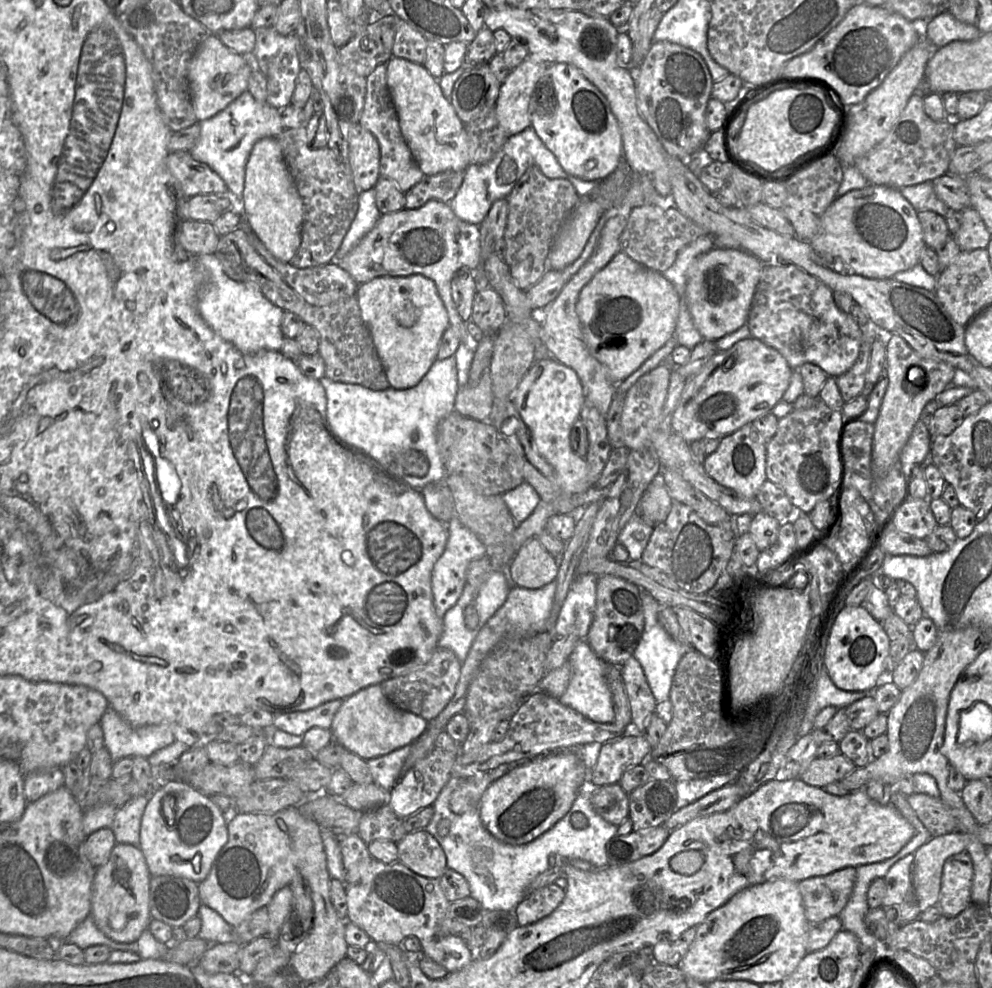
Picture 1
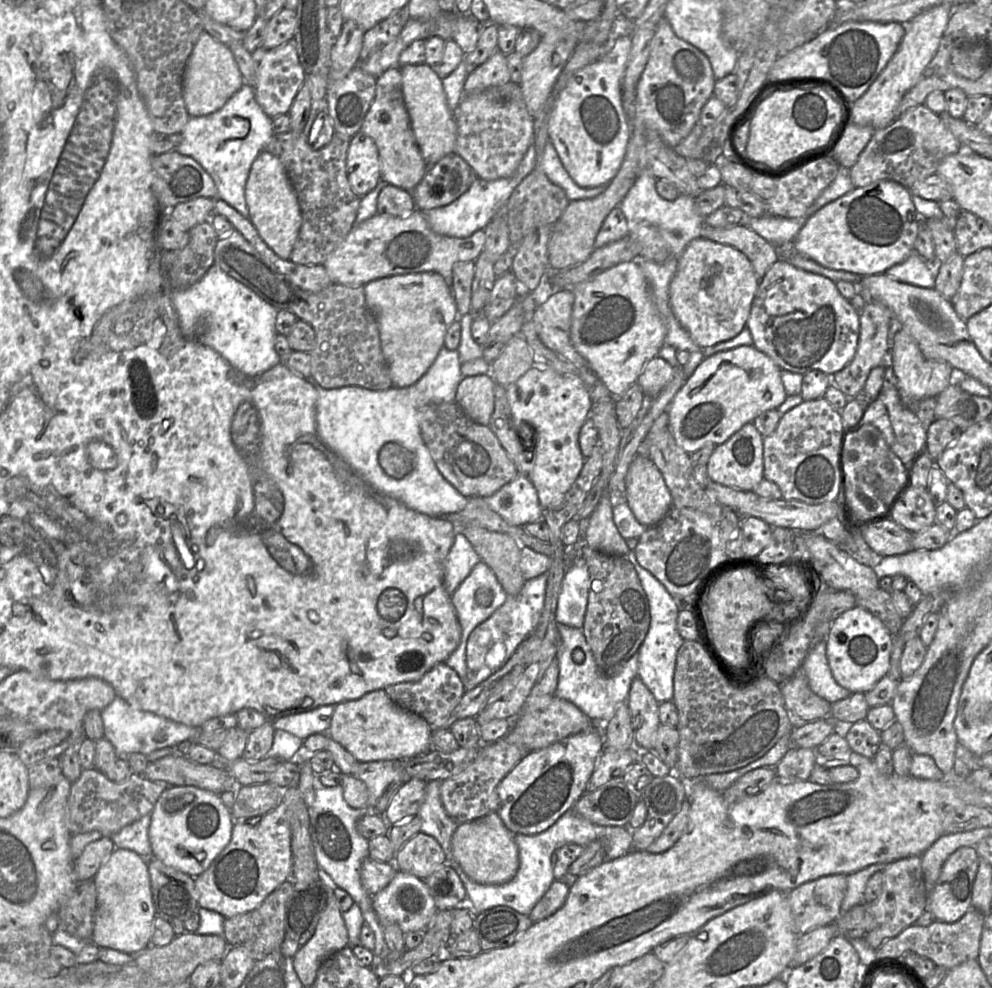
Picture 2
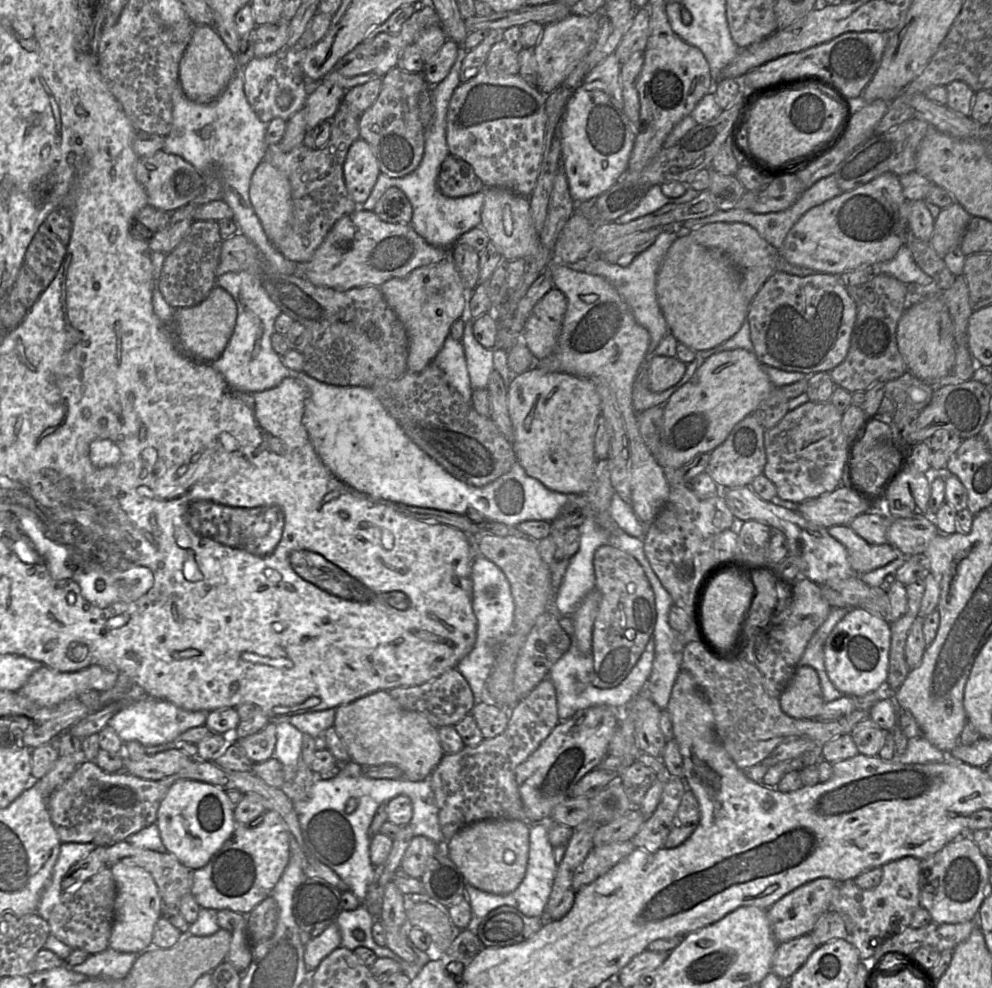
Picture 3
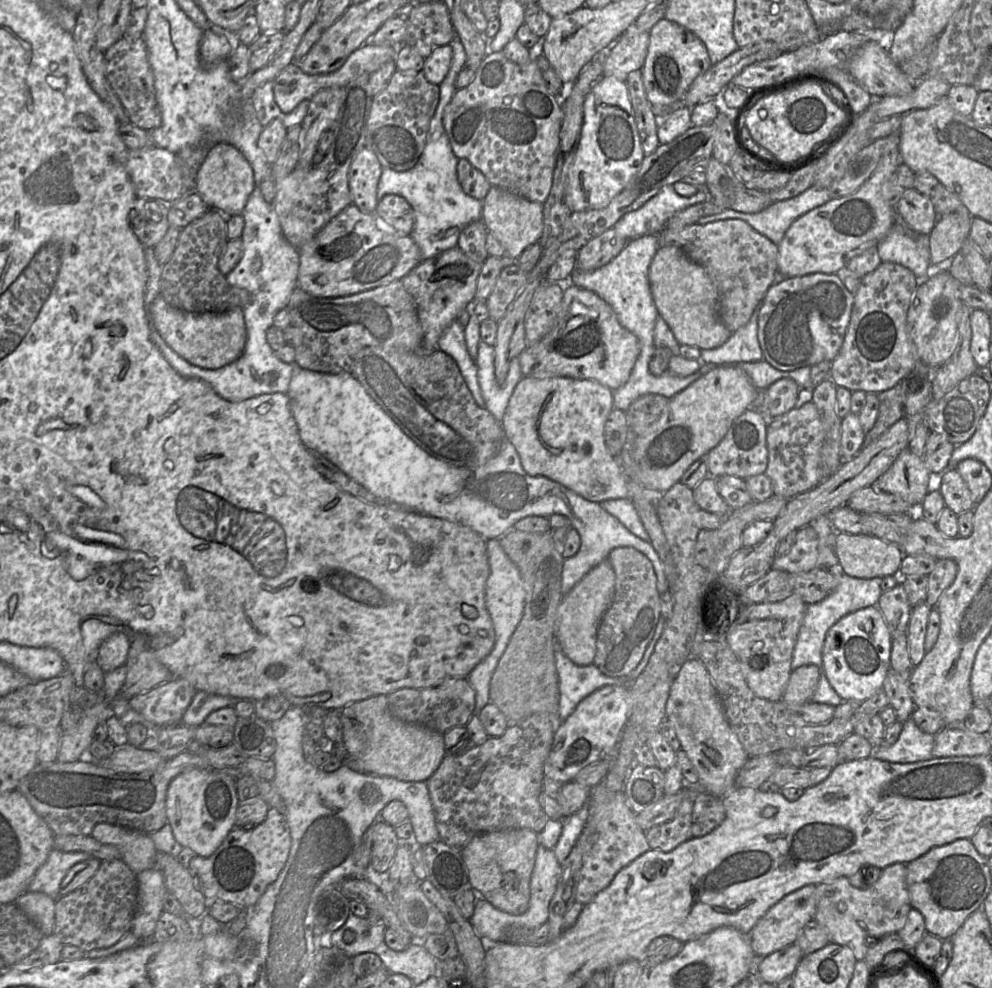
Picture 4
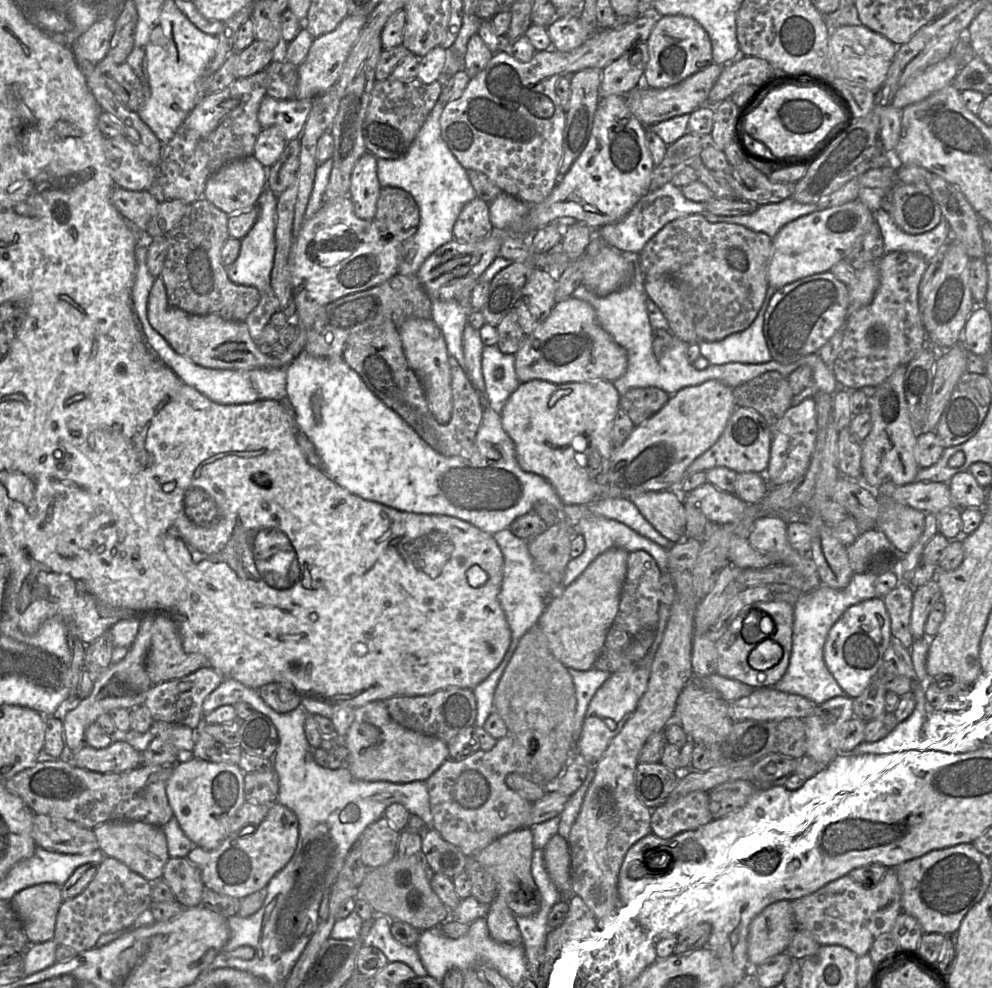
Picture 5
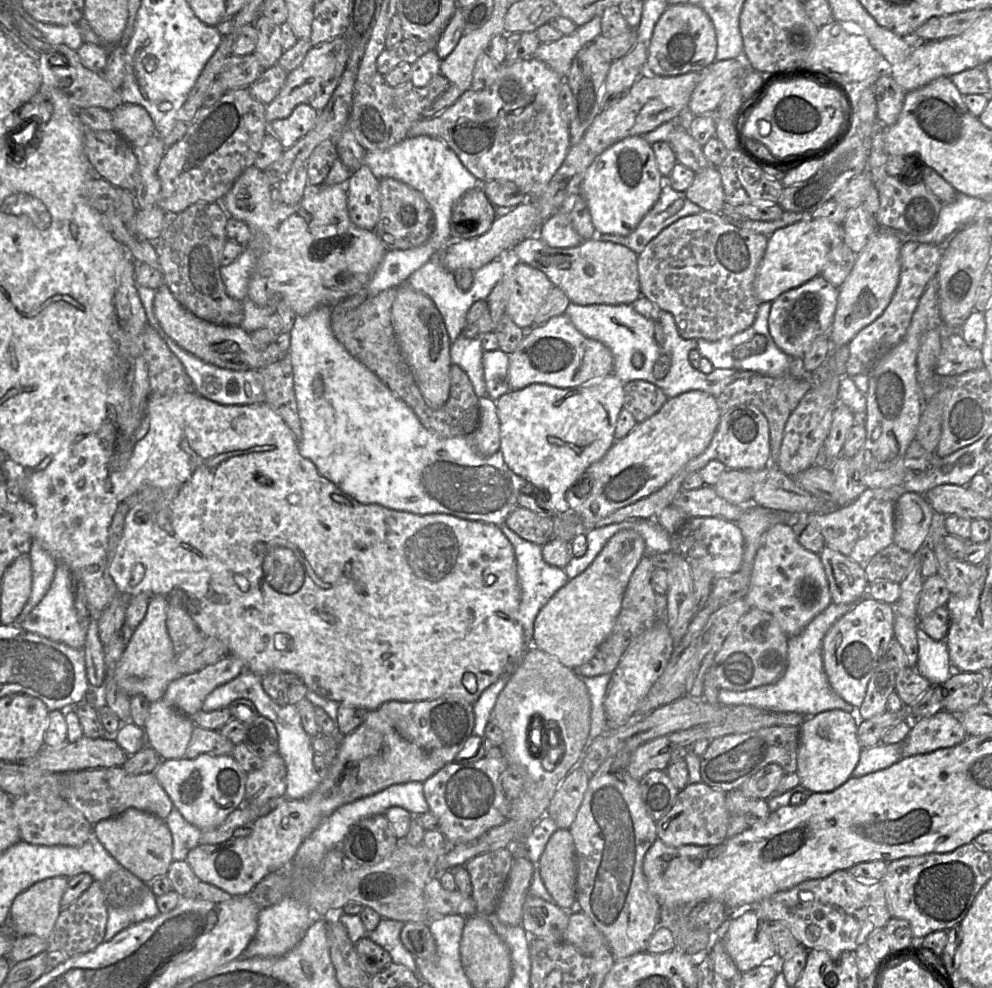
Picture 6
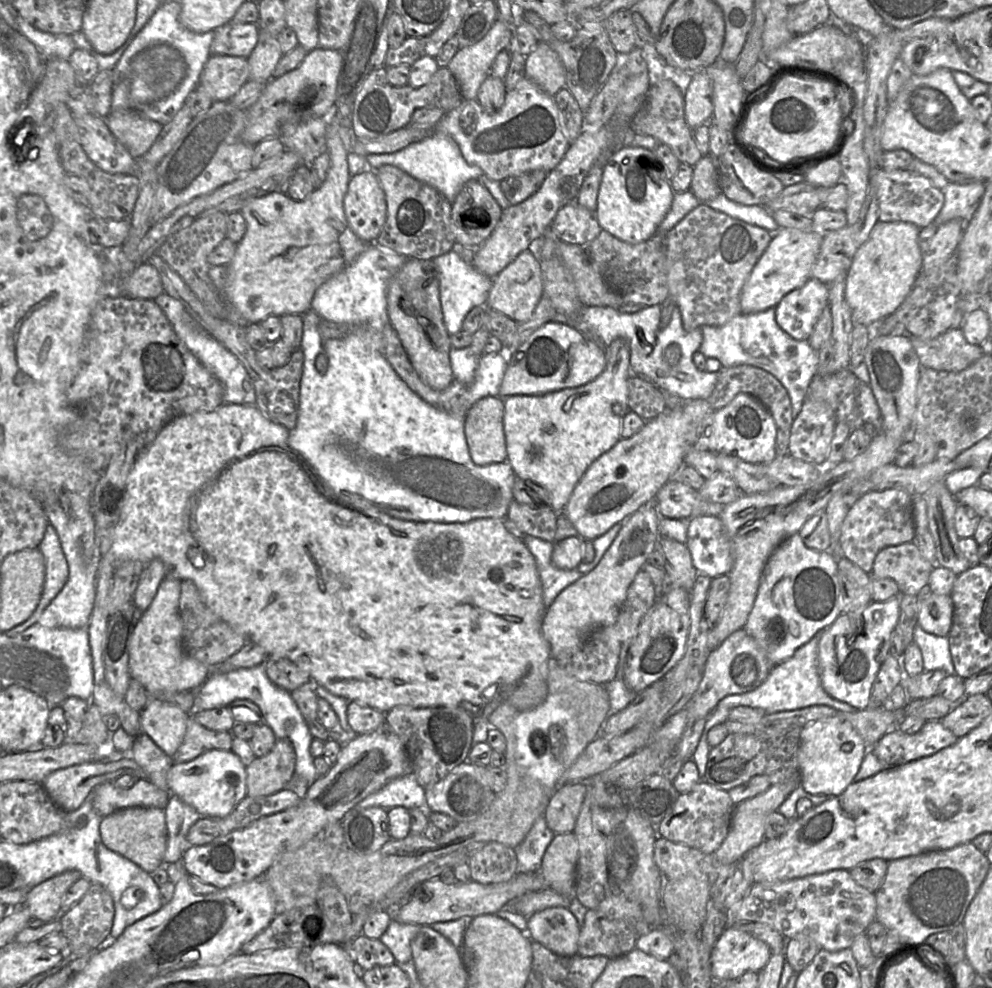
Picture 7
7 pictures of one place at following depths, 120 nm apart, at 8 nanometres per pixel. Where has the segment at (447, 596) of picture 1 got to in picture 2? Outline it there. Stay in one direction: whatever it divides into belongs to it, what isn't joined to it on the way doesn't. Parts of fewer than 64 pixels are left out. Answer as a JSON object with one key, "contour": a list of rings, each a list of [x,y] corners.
{"contour":[[[456,532],[453,545],[444,562],[444,587],[452,595],[474,566],[481,561],[467,537]]]}

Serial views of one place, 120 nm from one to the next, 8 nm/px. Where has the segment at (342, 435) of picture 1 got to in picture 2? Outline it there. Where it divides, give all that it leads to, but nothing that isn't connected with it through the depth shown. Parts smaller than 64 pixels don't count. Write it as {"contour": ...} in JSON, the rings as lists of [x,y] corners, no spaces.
{"contour":[[[459,316],[461,337],[457,350],[443,346],[428,371],[411,386],[378,391],[359,386],[325,389],[313,377],[307,379],[318,392],[316,420],[320,442],[374,489],[428,516],[457,513],[469,500],[437,469],[422,438],[420,421],[427,405],[455,401],[463,378],[461,363],[482,358],[483,348],[471,333],[474,316]]]}

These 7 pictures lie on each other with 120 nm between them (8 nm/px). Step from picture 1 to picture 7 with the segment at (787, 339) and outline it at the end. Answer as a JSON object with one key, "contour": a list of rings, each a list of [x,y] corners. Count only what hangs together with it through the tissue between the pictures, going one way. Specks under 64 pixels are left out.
{"contour":[[[811,277],[805,285],[786,294],[775,307],[778,326],[793,339],[809,340],[825,307],[829,285]]]}

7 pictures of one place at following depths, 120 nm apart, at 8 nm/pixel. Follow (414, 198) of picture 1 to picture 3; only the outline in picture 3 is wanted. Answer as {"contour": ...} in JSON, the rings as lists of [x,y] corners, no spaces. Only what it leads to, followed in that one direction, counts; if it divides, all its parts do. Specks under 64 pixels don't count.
{"contour":[[[452,154],[441,165],[437,186],[443,195],[450,198],[469,196],[486,188],[472,166]]]}

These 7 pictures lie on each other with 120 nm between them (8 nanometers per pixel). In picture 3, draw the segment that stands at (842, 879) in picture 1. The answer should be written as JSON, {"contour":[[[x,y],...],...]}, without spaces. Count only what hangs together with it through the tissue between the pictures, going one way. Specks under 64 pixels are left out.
{"contour":[[[818,878],[783,896],[767,910],[773,937],[778,944],[810,934],[818,919],[830,910],[830,901],[838,883],[830,878]]]}

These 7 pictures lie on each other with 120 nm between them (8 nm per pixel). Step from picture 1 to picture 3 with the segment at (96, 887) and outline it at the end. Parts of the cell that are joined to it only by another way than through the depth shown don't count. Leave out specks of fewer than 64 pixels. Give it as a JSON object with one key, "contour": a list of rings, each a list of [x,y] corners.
{"contour":[[[122,863],[109,865],[109,867],[117,889],[109,948],[119,952],[140,954],[152,947],[155,924],[163,913],[164,905],[158,887],[152,875],[141,867]]]}

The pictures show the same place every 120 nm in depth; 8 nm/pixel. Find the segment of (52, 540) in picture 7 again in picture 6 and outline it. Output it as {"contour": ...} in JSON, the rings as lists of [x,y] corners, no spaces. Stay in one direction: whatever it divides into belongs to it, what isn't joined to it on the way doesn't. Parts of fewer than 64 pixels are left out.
{"contour":[[[32,541],[28,552],[31,560],[32,587],[31,594],[14,626],[19,626],[32,609],[42,600],[51,586],[56,571],[56,561],[39,543]]]}

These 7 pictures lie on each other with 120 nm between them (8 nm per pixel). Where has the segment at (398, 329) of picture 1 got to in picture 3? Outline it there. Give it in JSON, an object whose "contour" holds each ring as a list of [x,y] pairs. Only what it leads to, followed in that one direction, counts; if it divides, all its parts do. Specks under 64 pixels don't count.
{"contour":[[[449,257],[417,268],[405,277],[386,281],[379,288],[407,332],[407,371],[422,371],[442,348],[452,324],[467,314],[465,290],[453,260]]]}

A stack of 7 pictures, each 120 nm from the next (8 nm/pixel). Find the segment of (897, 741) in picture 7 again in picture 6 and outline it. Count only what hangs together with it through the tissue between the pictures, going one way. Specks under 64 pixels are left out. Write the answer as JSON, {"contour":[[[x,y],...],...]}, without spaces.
{"contour":[[[945,710],[911,723],[911,731],[903,742],[902,758],[953,747],[968,737],[960,716]]]}

